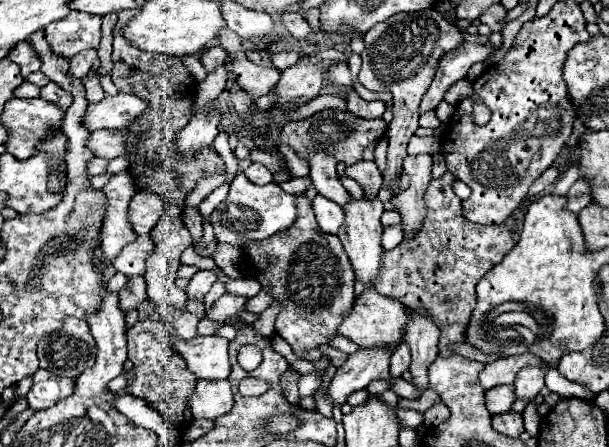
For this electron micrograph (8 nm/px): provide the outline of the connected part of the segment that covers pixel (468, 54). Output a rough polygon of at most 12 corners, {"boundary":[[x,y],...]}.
{"boundary":[[464,42],[438,64],[420,110],[436,108],[474,62],[484,62],[492,44]]}

